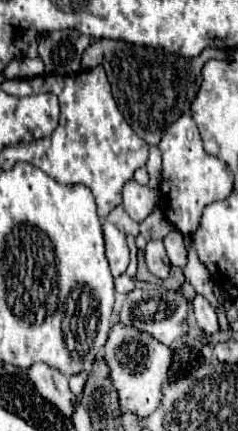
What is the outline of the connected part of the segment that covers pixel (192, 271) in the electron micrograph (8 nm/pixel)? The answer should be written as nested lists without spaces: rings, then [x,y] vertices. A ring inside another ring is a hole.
[[[192,247],[190,253],[188,253],[188,265],[184,267],[184,277],[186,277],[186,281],[196,289],[196,293],[204,295],[204,297],[214,305],[214,308],[219,306],[219,301],[214,299],[214,293],[212,293],[212,289],[214,289],[212,277],[210,277],[210,273],[206,271],[206,267],[198,261],[194,247]]]

